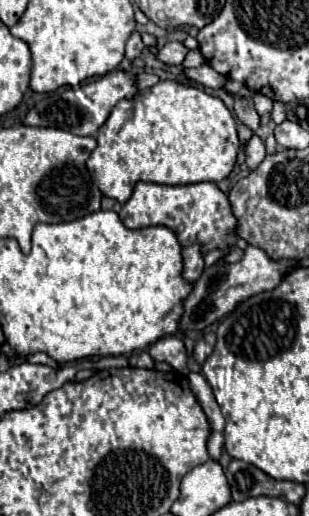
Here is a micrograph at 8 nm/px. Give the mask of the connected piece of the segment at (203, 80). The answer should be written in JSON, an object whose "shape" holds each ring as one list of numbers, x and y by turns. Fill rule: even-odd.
{"shape":[[203,64,199,68,187,70,185,76,191,78,191,80,195,80,197,84,201,84,205,88,221,88,225,84,225,78,219,72,215,72,209,64]]}

